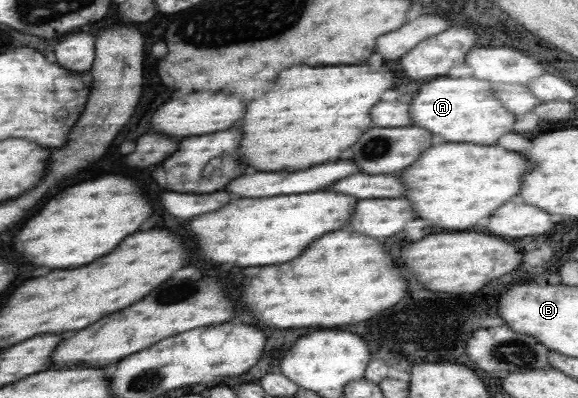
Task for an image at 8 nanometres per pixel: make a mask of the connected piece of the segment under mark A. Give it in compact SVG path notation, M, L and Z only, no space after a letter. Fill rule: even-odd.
M474 76L438 77L420 86L420 90L412 100L412 114L416 114L416 126L442 136L442 140L448 140L448 142L495 145L500 136L512 130L514 116L494 98L488 82Z

